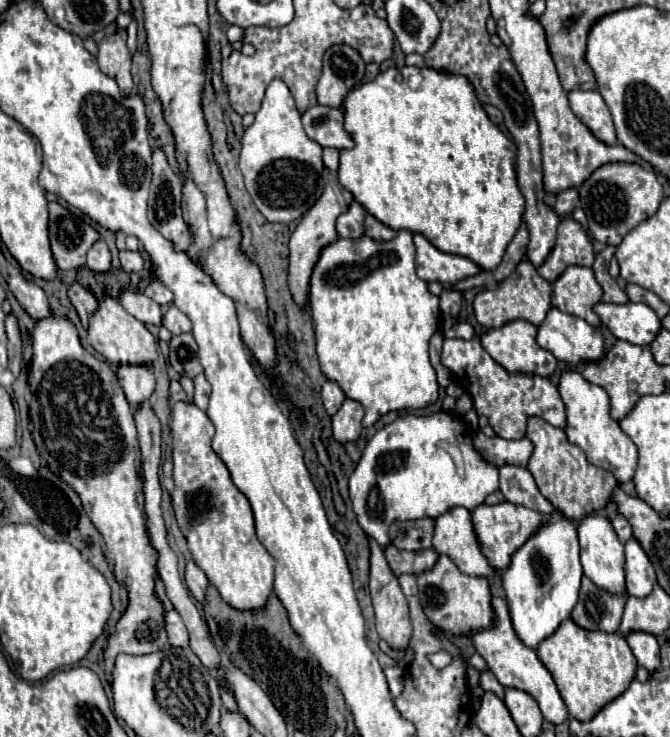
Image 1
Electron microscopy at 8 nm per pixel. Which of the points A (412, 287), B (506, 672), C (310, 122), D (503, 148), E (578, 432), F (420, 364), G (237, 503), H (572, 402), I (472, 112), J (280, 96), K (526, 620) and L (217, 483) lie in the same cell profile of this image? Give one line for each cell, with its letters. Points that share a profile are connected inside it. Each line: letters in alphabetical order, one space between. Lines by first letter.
A F
B
C
D I
E H
G L
J
K

